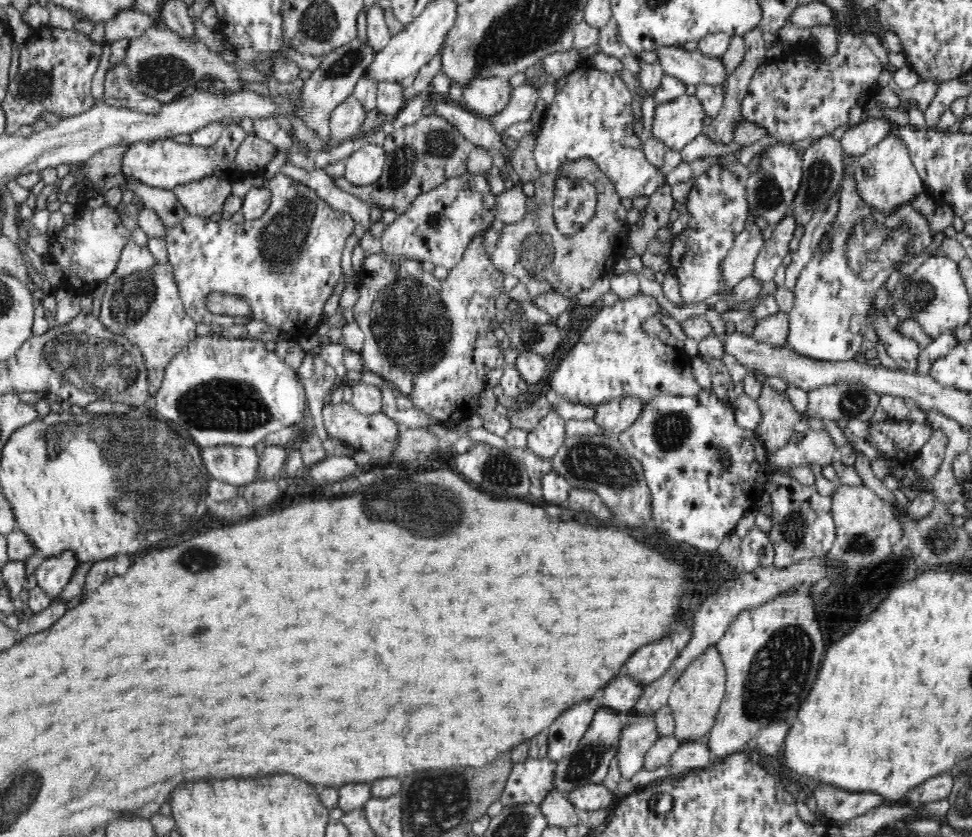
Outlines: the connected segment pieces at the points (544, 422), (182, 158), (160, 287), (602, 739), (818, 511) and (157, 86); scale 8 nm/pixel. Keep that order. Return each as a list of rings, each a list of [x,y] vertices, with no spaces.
[[[552,410],[539,420],[527,434],[527,448],[542,459],[551,459],[562,446],[565,436],[564,419]]]
[[[225,123],[223,134],[214,146],[200,147],[191,142],[180,144],[173,139],[160,139],[131,143],[122,158],[124,176],[138,179],[146,184],[173,190],[181,184],[193,183],[209,177],[233,181],[242,176],[242,170],[236,170],[236,152],[244,140],[246,131],[237,123]]]
[[[157,262],[142,272],[134,272],[119,279],[111,277],[107,283],[99,319],[110,331],[126,335],[126,338],[140,346],[149,369],[149,394],[156,396],[166,366],[197,337],[196,322],[183,308],[173,267],[169,262]]]
[[[600,709],[593,717],[575,753],[556,761],[556,772],[552,778],[553,790],[566,795],[576,788],[602,783],[606,779],[610,762],[618,752],[623,724],[622,717],[616,717],[616,714],[608,709]]]
[[[771,472],[765,490],[772,501],[772,528],[769,537],[774,545],[774,566],[790,568],[804,559],[825,557],[836,540],[832,516],[832,496],[822,496],[815,484],[802,484],[787,474]]]
[[[165,24],[150,26],[140,36],[129,39],[128,48],[122,65],[127,68],[127,79],[134,90],[159,100],[162,104],[176,100],[180,92],[188,86],[195,85],[198,80],[215,78],[226,89],[245,89],[244,81],[238,71],[220,56],[216,56],[198,35],[184,37],[176,35],[174,29]]]

